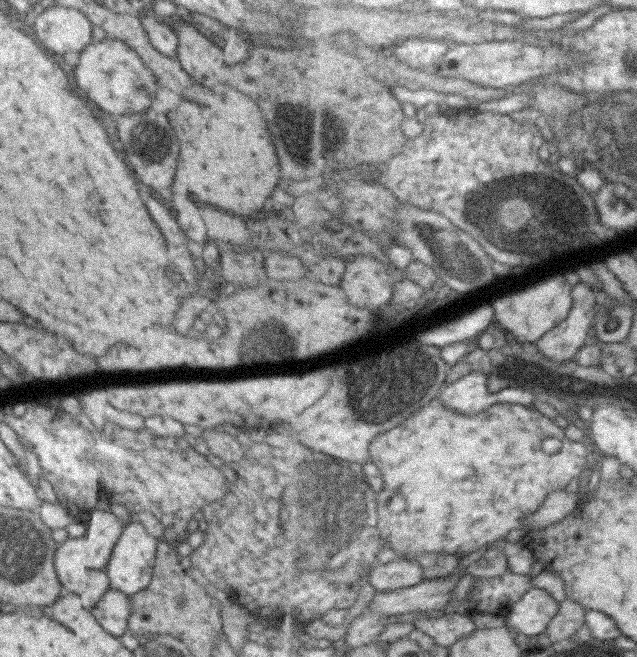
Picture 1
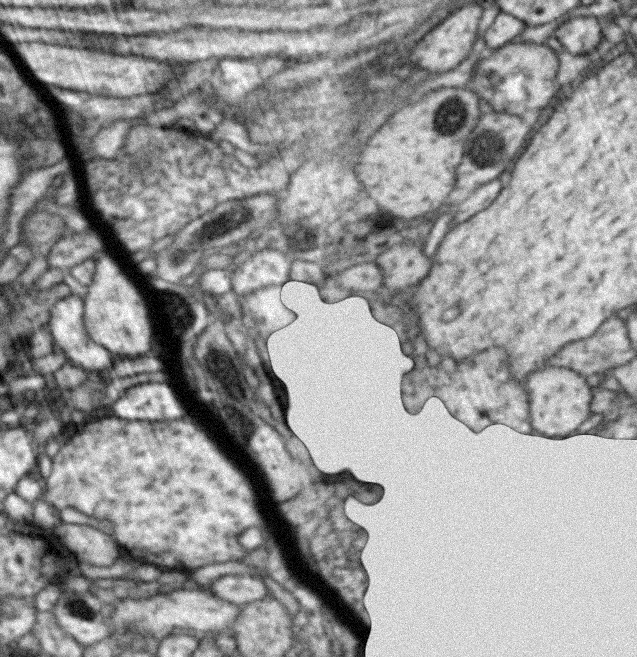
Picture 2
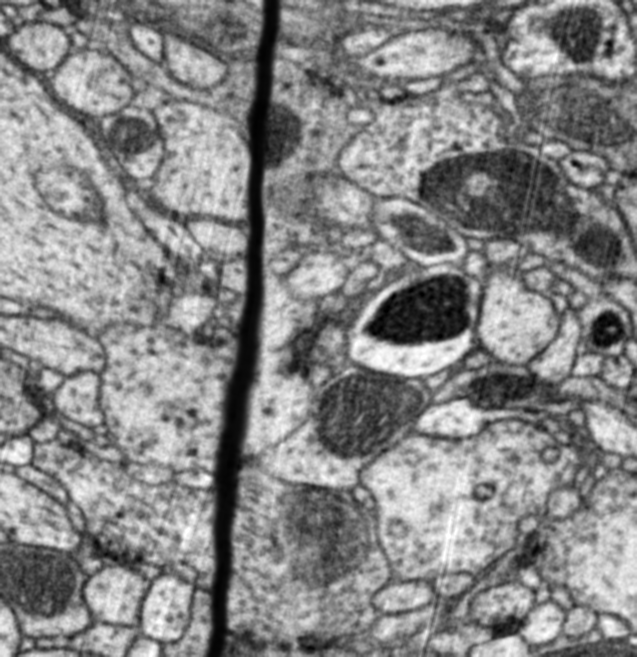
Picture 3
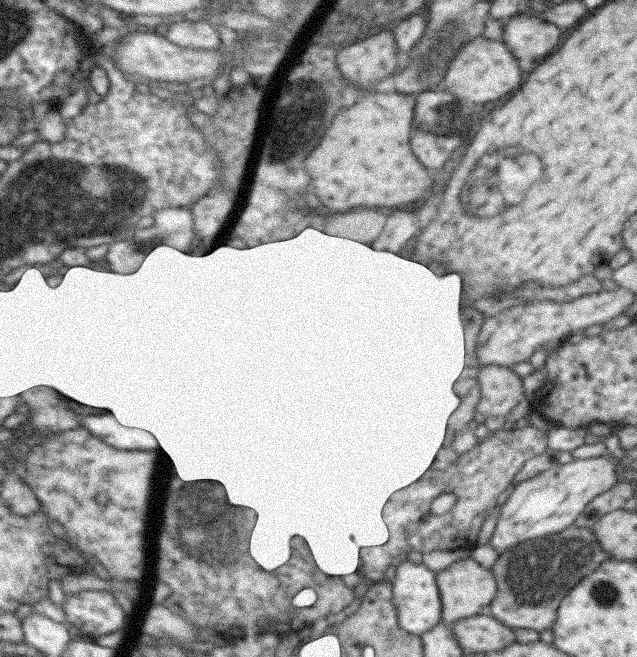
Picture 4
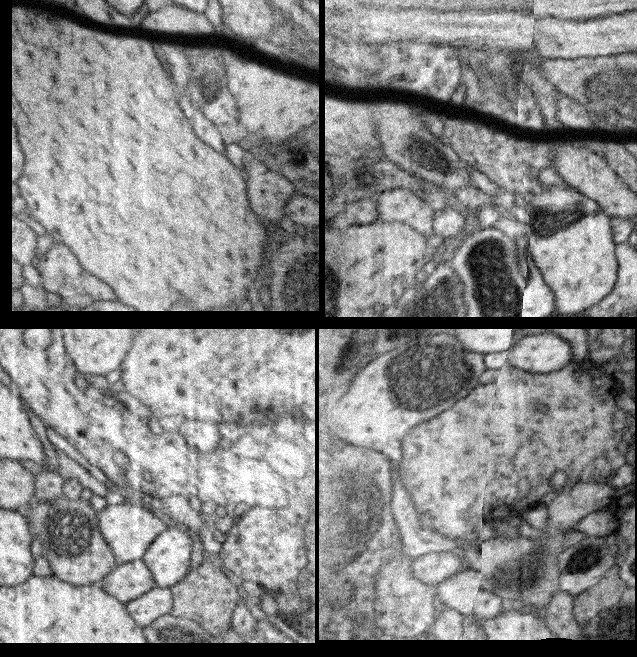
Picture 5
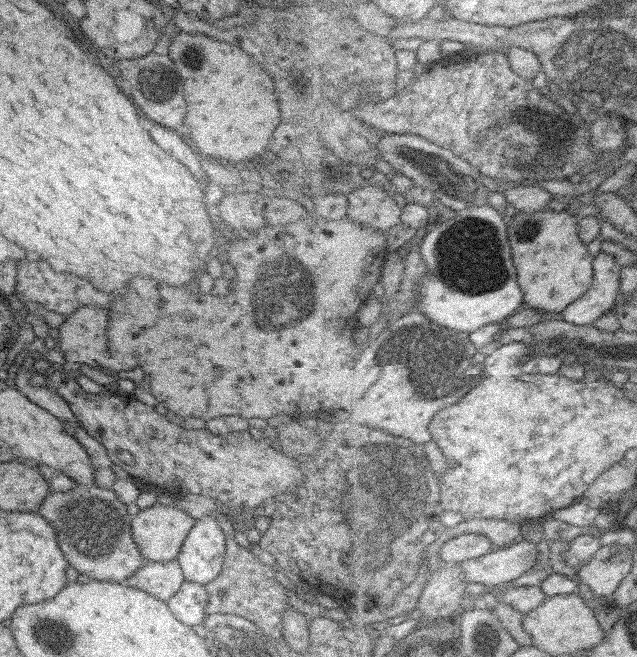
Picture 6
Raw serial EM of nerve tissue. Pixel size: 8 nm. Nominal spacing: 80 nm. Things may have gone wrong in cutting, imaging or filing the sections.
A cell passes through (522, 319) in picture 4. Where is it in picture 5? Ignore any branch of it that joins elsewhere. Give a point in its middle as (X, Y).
(61, 273)

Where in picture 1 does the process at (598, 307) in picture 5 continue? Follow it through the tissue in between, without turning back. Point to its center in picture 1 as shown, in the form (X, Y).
(563, 345)

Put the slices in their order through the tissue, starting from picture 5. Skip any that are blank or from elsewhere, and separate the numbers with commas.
5, 2, 6, 1, 3, 4

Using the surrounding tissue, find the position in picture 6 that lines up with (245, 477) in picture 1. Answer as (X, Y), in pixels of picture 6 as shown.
(308, 463)

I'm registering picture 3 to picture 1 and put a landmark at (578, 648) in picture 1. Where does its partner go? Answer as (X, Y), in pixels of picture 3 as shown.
(593, 649)

